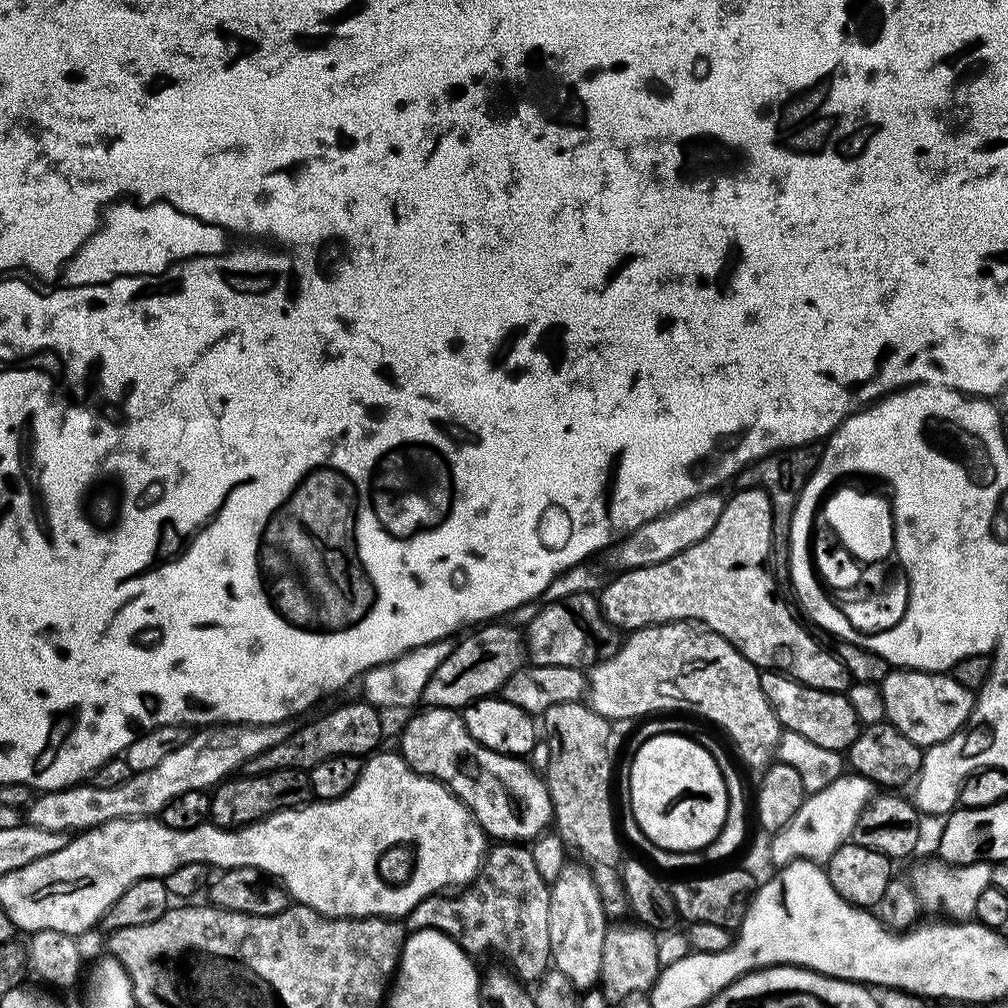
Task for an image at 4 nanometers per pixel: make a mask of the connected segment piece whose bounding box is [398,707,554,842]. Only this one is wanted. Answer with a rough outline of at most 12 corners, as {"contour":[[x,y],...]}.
{"contour":[[425,707],[398,751],[472,811],[485,837],[532,842],[549,785]]}

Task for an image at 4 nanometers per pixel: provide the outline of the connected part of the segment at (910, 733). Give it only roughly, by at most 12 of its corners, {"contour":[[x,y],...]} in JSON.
{"contour":[[893,669],[887,723],[921,748],[963,729],[975,695],[948,674]]}

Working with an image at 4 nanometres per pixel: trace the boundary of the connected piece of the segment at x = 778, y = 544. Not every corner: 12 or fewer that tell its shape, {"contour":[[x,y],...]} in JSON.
{"contour":[[811,447],[773,452],[738,473],[772,503],[777,589],[789,587],[792,519],[818,463]]}

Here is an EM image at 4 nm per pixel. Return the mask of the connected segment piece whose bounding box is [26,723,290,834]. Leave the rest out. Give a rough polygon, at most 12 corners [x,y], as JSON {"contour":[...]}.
{"contour":[[287,723],[201,727],[149,772],[37,795],[27,823],[79,834],[155,817],[289,739]]}

